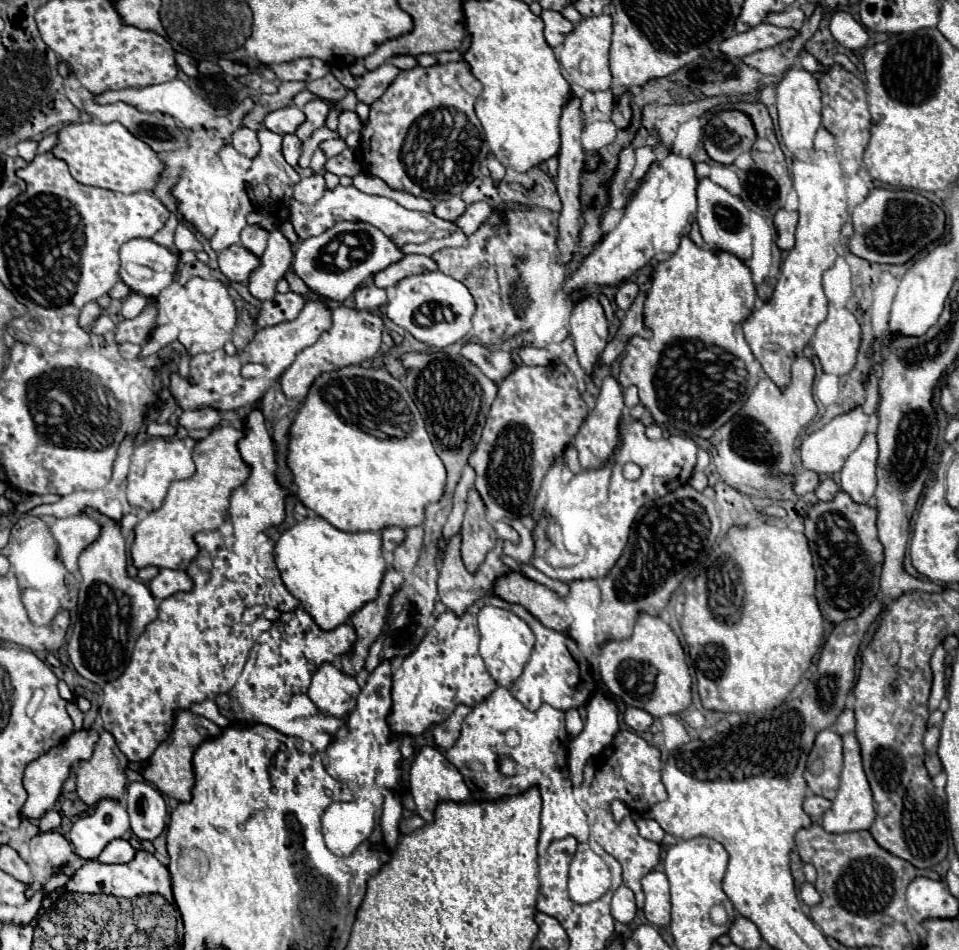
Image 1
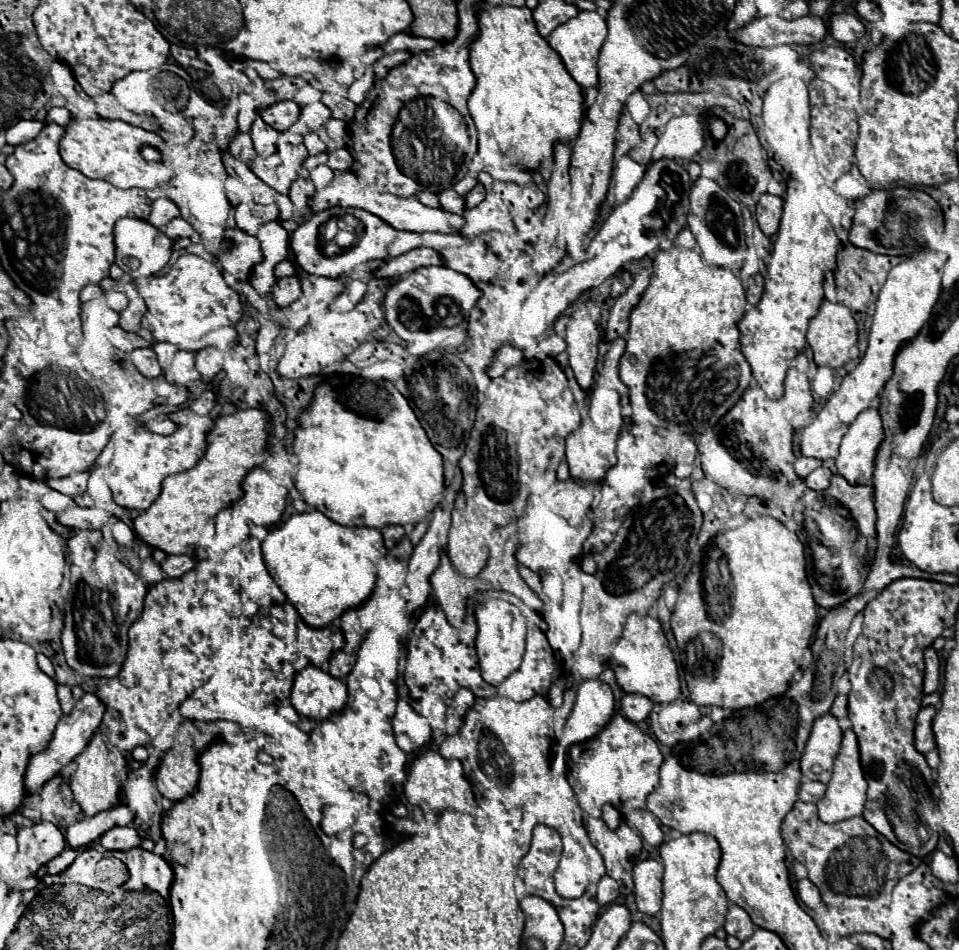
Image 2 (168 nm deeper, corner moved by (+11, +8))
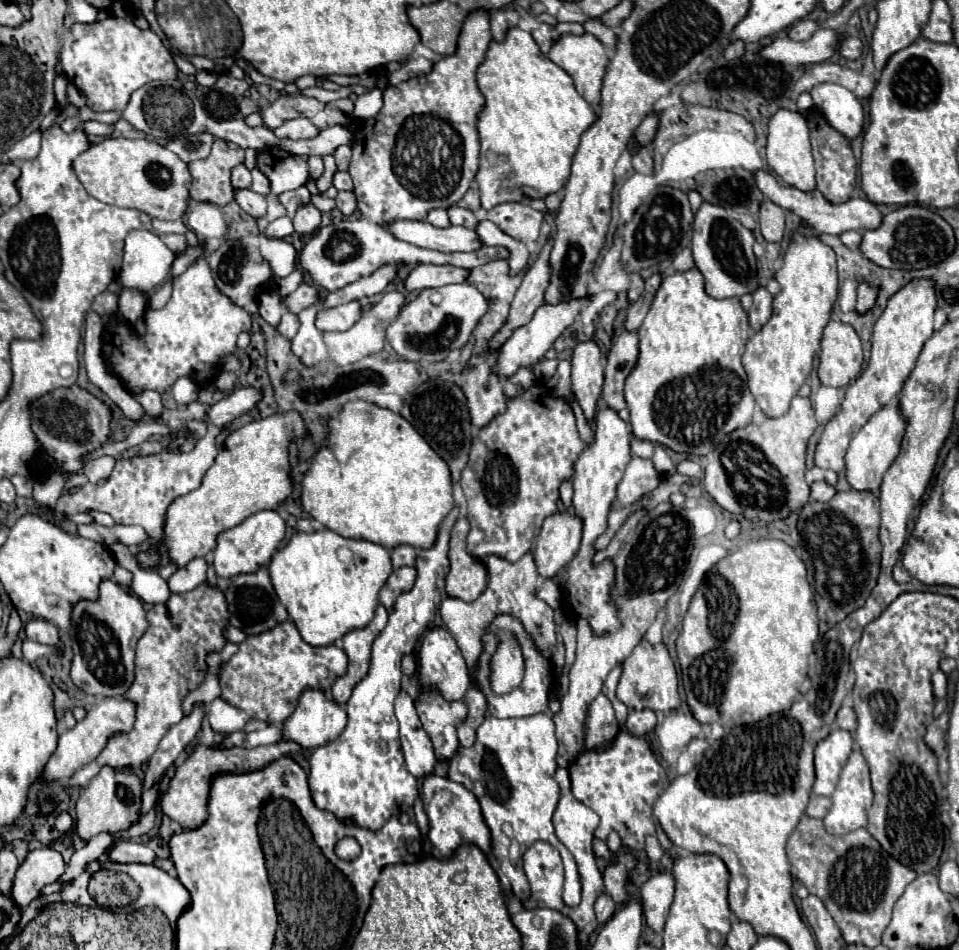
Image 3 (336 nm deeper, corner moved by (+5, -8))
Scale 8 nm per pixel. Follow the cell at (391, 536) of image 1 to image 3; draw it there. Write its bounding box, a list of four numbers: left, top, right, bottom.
[391,546,415,568]

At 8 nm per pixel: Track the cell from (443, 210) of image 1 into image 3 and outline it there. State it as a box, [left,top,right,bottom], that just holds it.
[449,206,479,228]

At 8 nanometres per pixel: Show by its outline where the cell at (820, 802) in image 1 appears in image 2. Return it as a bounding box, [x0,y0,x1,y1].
[799,780,825,802]

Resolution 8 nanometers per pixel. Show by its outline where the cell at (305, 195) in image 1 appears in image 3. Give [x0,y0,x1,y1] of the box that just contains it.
[293,204,321,234]

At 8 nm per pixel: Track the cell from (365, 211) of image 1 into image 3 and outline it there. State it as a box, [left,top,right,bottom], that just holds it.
[387,220,483,252]

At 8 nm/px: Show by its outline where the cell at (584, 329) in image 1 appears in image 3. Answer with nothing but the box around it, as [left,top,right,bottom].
[571,340,603,422]

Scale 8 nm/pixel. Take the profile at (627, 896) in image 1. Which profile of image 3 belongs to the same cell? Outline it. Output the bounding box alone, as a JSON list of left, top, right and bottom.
[595,894,615,924]

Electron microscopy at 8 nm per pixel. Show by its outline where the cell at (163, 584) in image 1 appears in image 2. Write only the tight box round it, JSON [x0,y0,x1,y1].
[161,556,193,578]

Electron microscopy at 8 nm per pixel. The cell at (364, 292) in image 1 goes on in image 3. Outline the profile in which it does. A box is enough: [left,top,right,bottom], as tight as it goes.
[315,300,361,332]

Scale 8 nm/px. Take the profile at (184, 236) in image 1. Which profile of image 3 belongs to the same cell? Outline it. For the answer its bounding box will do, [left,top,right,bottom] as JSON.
[163,234,187,254]

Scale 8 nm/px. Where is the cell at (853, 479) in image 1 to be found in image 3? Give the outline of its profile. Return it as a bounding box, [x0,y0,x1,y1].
[845,404,907,492]

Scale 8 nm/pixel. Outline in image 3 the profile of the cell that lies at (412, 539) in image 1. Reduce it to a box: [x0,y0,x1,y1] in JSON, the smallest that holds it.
[379,568,415,612]

